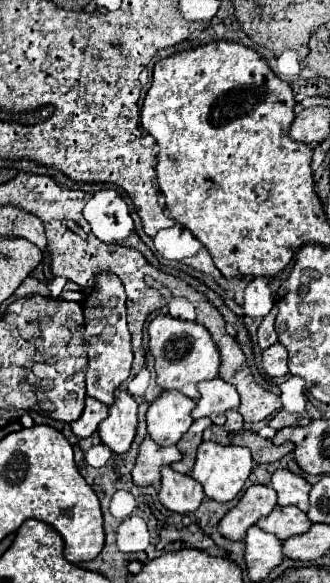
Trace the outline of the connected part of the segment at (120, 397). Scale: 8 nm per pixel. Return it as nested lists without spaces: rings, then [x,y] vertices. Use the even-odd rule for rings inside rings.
[[[117,389],[115,403],[109,407],[109,415],[107,419],[103,419],[97,433],[113,453],[121,455],[131,447],[135,429],[137,429],[137,403],[125,389]]]

